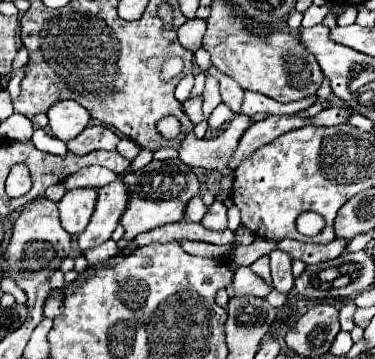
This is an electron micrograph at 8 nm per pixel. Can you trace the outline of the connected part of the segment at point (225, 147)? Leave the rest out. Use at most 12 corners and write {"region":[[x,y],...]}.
{"region":[[239,114],[212,139],[185,136],[179,158],[231,176],[229,160],[251,118]]}

